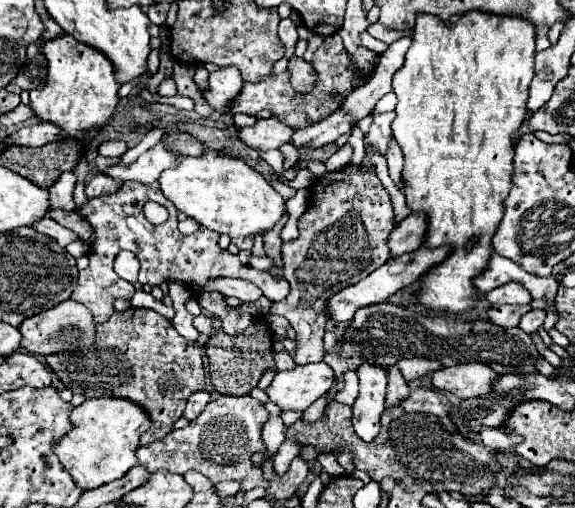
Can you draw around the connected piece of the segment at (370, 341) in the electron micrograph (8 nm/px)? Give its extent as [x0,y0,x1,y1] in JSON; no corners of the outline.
[323,302,543,376]

